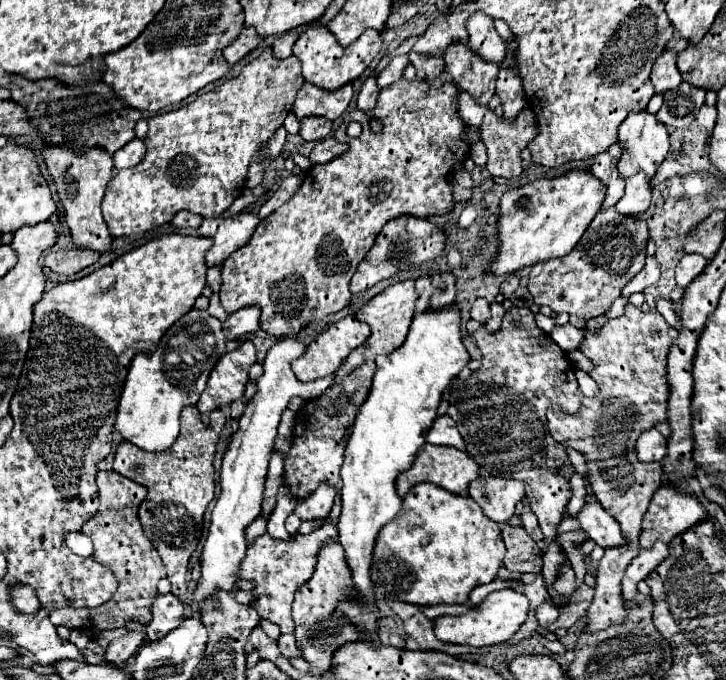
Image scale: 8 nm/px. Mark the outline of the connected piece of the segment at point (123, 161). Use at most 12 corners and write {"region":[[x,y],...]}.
{"region":[[135,138],[113,154],[115,168],[131,168],[145,156],[143,140]]}

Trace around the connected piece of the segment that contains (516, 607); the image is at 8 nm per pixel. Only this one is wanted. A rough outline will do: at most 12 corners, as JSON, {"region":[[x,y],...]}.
{"region":[[491,592],[463,616],[439,616],[441,642],[491,646],[525,622],[527,596]]}

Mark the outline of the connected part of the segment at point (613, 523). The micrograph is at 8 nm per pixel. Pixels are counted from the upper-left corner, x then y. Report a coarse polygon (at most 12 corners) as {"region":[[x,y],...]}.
{"region":[[595,494],[579,510],[581,530],[601,548],[625,544]]}

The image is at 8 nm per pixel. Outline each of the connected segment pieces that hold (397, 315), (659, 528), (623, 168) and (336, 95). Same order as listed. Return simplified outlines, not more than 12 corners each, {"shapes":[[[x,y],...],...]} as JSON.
{"shapes":[[[403,280],[357,310],[371,336],[333,374],[397,350],[415,310],[415,280]],[[661,486],[641,524],[641,546],[669,544],[707,518],[703,504]],[[649,112],[619,126],[621,178],[651,180],[669,154],[667,128]],[[305,82],[293,112],[297,118],[325,116],[335,120],[353,98],[343,90],[319,90]]]}

